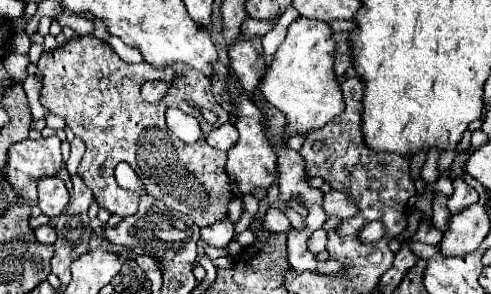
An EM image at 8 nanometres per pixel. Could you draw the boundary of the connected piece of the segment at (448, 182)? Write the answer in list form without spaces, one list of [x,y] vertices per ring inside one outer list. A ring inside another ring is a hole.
[[[441,175],[434,184],[426,185],[425,188],[432,192],[442,192],[446,197],[450,197],[453,193],[452,178],[446,175]]]

